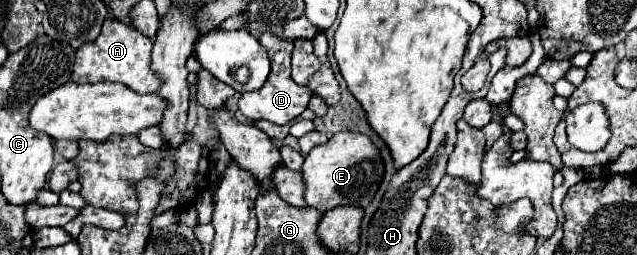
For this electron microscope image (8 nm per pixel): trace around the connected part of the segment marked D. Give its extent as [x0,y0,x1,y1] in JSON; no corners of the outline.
[239,33,313,125]

